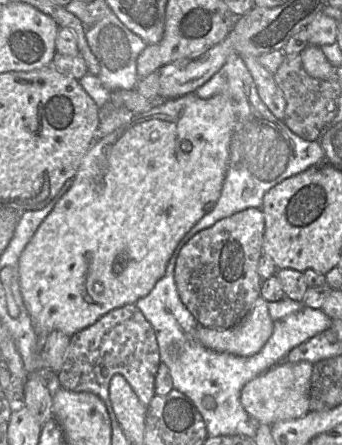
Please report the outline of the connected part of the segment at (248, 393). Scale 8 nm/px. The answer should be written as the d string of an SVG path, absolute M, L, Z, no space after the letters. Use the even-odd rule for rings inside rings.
M282 361L248 382L242 389L240 401L256 425L272 426L283 420L300 418L309 412L310 379L313 364L308 361Z

